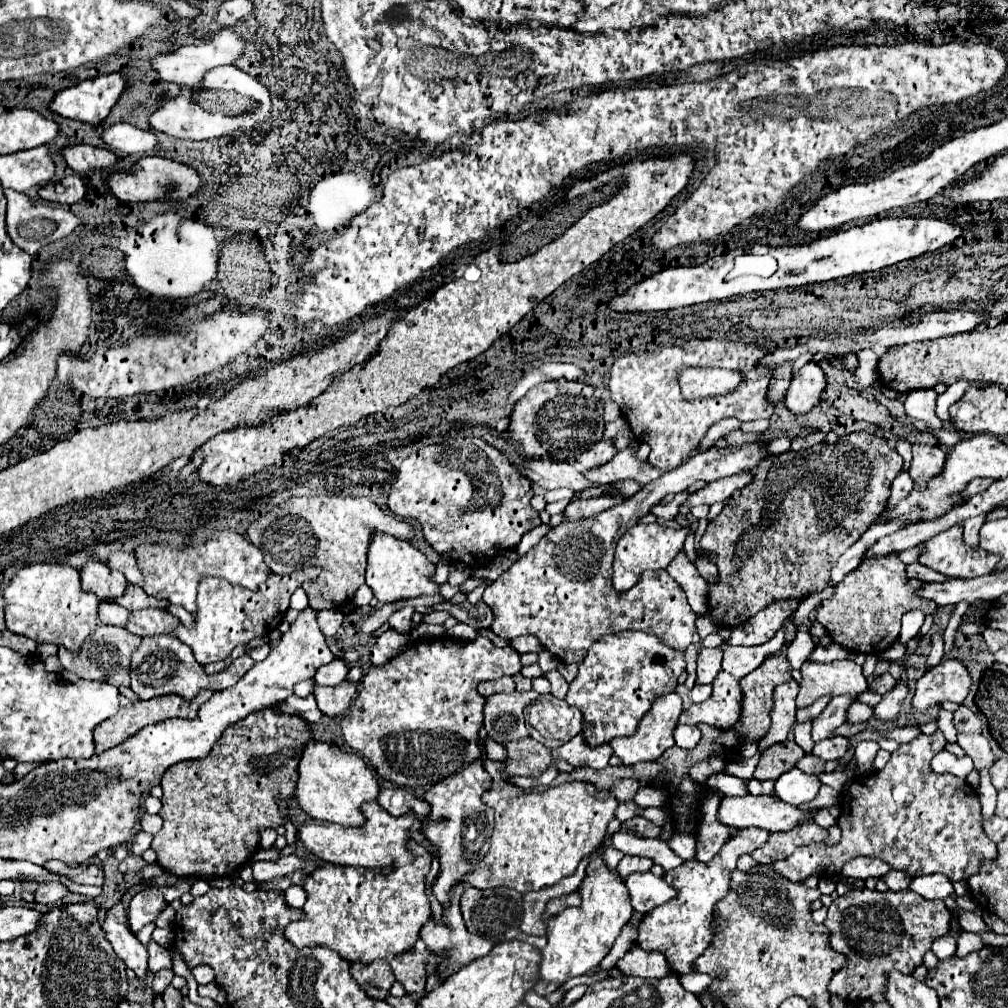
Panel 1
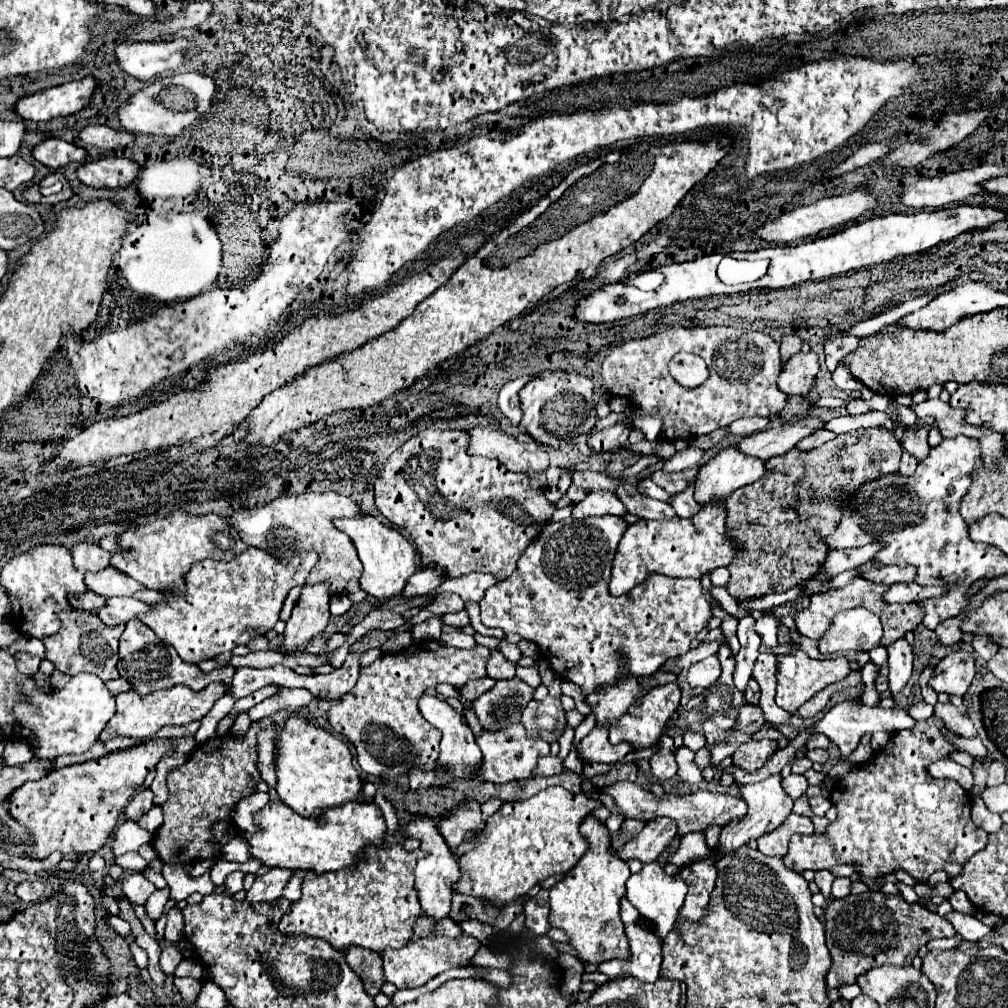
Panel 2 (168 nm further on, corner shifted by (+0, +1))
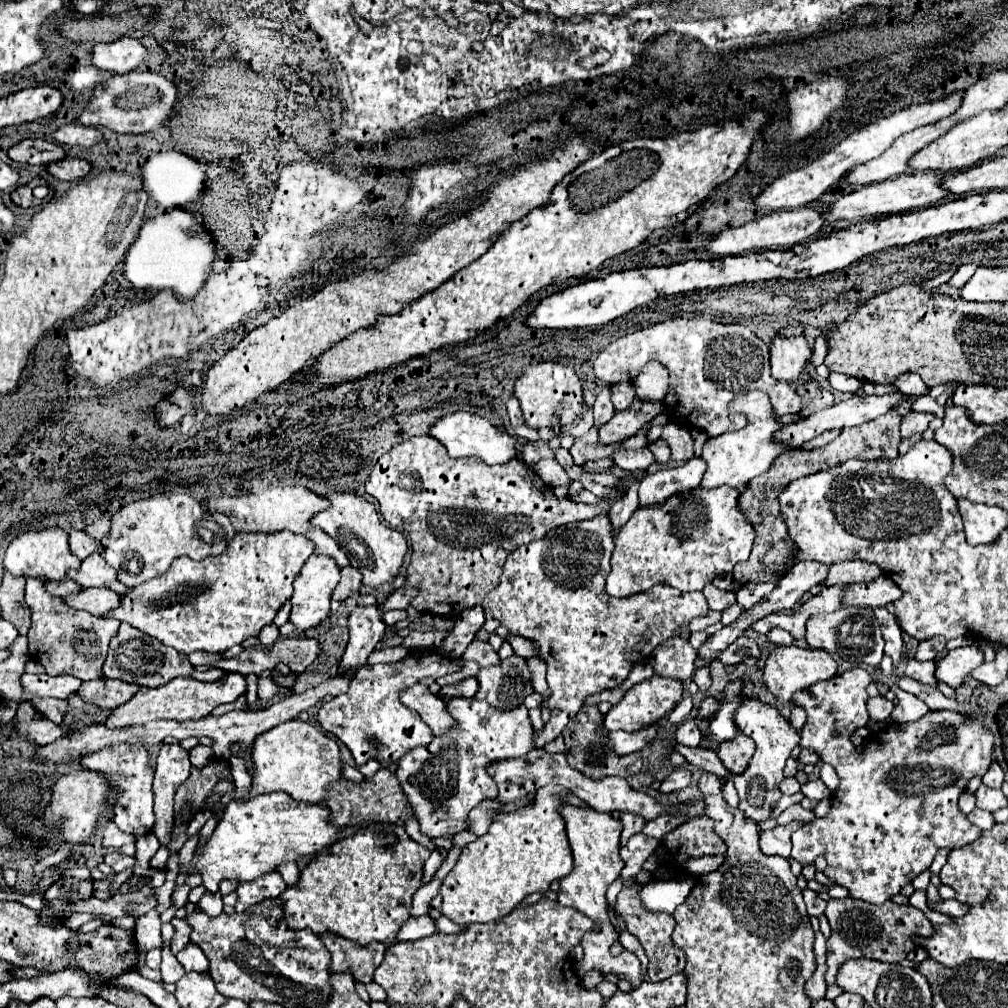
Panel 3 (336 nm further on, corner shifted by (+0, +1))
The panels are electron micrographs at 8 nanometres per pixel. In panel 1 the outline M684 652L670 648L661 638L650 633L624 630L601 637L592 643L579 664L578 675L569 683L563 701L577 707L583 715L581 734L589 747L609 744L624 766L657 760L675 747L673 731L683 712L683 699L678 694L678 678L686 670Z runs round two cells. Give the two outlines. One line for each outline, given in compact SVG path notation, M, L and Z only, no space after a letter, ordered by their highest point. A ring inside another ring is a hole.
M624 630L601 637L592 643L586 656L579 664L578 675L569 683L567 695L563 701L577 707L583 715L581 734L589 747L610 744L616 737L634 735L642 717L650 711L654 701L672 692L678 692L678 678L686 670L684 652L670 648L661 638L650 633L635 630Z
M678 692L668 693L659 697L658 700L654 701L650 711L638 723L638 728L634 735L616 737L610 741L609 745L613 749L613 754L620 758L624 766L657 760L665 754L665 751L675 747L673 731L676 724L679 724L678 718L683 712L682 701L683 699Z

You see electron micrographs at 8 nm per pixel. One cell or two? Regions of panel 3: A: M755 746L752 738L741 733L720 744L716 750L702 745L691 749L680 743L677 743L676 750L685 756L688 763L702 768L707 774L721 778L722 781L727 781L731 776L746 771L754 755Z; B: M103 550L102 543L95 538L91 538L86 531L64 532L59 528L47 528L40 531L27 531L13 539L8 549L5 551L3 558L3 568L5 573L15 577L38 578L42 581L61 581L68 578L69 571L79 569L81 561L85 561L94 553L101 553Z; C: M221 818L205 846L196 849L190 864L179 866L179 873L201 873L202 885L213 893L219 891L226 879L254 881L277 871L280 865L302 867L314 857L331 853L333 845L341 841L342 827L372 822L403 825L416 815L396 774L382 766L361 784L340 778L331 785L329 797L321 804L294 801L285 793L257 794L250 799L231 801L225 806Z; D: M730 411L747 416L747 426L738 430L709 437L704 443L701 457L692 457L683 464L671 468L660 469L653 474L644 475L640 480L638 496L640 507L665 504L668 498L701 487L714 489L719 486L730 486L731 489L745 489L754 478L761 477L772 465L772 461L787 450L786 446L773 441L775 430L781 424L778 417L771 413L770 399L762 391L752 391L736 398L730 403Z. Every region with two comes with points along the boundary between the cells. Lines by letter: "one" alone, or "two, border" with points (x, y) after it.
A: two, border (716, 750), (721, 762), (735, 774)
B: two, border (69, 533), (69, 550), (81, 560)
C: two, border (322, 803), (332, 812), (332, 820), (341, 827)
D: two, border (701, 457), (706, 464), (705, 472), (700, 481), (701, 486)

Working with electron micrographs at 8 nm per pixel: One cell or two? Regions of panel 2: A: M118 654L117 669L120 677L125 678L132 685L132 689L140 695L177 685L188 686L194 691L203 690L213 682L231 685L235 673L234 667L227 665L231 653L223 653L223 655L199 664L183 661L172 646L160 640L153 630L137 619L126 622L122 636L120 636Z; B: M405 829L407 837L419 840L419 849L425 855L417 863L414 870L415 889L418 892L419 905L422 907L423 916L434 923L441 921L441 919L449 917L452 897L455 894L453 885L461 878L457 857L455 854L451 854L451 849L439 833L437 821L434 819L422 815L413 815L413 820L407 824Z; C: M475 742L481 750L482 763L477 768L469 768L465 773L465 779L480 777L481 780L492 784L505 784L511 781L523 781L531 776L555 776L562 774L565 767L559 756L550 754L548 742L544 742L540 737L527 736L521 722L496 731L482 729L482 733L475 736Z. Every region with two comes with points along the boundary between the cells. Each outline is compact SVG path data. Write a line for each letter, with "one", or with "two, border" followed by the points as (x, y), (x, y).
A: two, border (197, 664), (203, 671), (212, 671), (226, 665)
B: one
C: two, border (549, 754), (543, 755), (536, 762), (532, 775)

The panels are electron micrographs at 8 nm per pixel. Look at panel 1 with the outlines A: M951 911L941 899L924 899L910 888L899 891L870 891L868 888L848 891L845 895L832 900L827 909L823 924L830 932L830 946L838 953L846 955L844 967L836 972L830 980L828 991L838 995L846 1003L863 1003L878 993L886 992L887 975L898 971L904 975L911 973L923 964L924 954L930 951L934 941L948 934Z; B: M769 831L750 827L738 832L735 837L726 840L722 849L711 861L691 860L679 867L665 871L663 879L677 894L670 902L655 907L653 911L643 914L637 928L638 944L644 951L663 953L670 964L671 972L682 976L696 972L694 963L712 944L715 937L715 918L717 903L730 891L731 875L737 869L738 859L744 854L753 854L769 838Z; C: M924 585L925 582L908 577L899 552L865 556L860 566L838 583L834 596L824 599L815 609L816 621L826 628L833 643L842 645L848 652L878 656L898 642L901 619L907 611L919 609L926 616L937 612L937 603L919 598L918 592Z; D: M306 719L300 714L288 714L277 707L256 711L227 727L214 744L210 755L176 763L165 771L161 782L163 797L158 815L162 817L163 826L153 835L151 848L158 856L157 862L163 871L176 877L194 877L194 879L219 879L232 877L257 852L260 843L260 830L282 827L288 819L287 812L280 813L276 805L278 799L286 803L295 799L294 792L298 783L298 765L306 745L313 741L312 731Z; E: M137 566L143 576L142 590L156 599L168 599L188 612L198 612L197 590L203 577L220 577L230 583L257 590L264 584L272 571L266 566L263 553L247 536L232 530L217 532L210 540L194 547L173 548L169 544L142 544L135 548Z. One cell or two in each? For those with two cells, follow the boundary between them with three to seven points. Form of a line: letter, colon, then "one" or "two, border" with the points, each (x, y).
A: one
B: one
C: one
D: one
E: one

